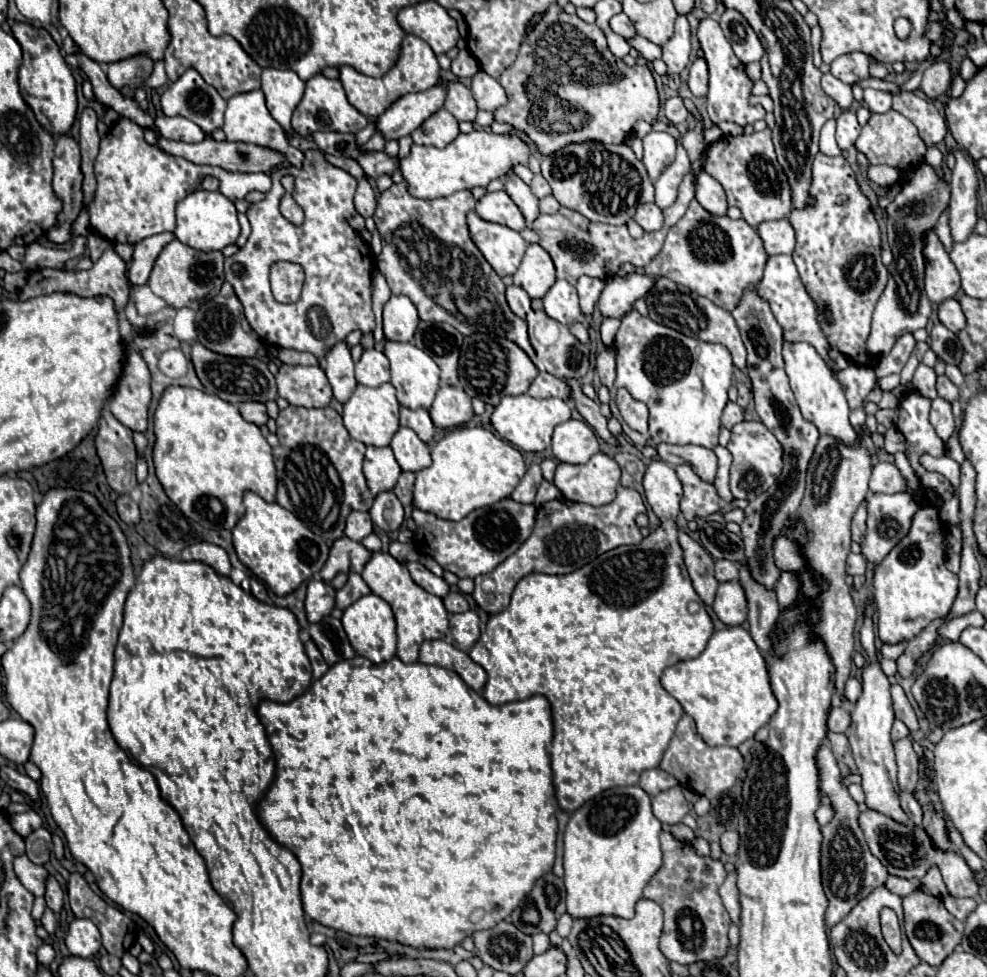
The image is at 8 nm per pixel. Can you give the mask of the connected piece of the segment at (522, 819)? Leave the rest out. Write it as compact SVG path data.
M354 656L352 660L342 660L338 664L334 664L320 680L316 680L308 692L304 692L300 698L288 702L288 704L280 704L280 702L270 702L264 700L258 706L258 718L266 728L268 740L272 744L274 756L276 756L276 780L272 782L270 790L264 794L264 798L258 802L258 816L262 820L262 824L268 828L270 836L274 840L278 840L282 846L290 848L296 858L302 864L302 904L304 904L304 912L334 930L344 930L346 934L354 934L354 936L374 936L374 938L384 938L390 942L400 942L404 946L412 946L418 950L432 950L432 948L454 948L458 946L466 936L472 936L476 932L476 928L482 928L480 924L472 922L472 912L474 910L484 910L484 928L492 928L494 924L498 924L500 920L504 920L506 916L512 914L512 910L530 894L530 888L534 886L534 882L542 876L546 876L546 872L552 870L554 860L556 860L556 834L558 834L558 822L556 822L556 808L558 808L558 800L556 800L556 790L554 790L554 782L552 782L552 768L550 768L550 744L552 744L552 712L550 712L550 702L544 696L532 696L520 702L508 702L502 706L492 706L484 700L482 694L474 692L454 670L446 670L440 666L428 666L422 662L412 662L412 664L404 664L398 658L392 658L384 664L372 664L368 658L364 656Z

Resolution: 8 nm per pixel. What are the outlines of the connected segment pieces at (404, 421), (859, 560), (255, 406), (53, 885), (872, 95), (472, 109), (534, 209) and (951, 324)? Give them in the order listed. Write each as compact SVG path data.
M400 408L400 426L412 428L422 442L432 442L434 432L436 432L436 428L434 428L434 424L430 420L428 410Z
M850 554L848 556L848 568L846 572L850 576L856 576L856 574L866 574L866 568L868 568L868 562L862 554Z
M242 402L238 404L238 410L246 422L252 422L256 426L264 426L268 422L266 406L262 402Z
M48 876L48 880L46 880L46 904L56 914L62 912L62 908L64 908L64 890L60 888L60 884L56 882L54 876Z
M866 88L864 90L864 104L872 110L872 112L888 112L892 108L892 94L890 92L882 92L882 90L872 90Z
M446 82L446 88L448 88L448 96L446 96L444 108L450 114L454 114L456 120L474 122L478 106L476 106L476 100L474 100L472 92L460 82Z
M510 172L506 176L506 192L514 200L514 204L520 208L520 212L526 218L526 224L530 226L538 218L538 214L540 214L538 198L532 194L532 190L514 172Z
M950 298L938 306L938 318L952 332L960 332L966 326L964 312L962 312L958 300L954 300L954 298Z

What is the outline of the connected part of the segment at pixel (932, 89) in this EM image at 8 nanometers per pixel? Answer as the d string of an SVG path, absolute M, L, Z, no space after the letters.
M936 60L930 68L924 70L920 88L922 88L922 92L928 98L938 98L938 96L942 96L942 94L948 92L950 82L952 82L950 64L948 62L942 62L942 60Z

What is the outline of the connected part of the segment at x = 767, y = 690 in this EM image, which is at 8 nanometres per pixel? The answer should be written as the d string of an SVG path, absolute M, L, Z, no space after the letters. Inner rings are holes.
M728 626L724 630L714 632L706 650L698 658L682 660L662 672L662 686L682 704L684 712L694 718L698 734L708 746L738 748L742 742L754 738L756 730L766 726L778 708L778 702L770 686L770 678L768 678L766 658L760 654L750 632L744 630L742 626Z

